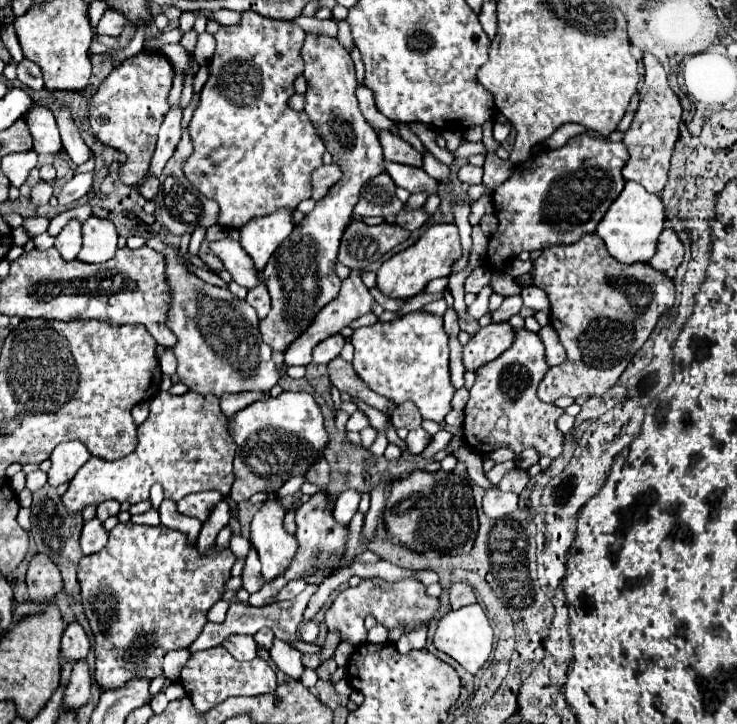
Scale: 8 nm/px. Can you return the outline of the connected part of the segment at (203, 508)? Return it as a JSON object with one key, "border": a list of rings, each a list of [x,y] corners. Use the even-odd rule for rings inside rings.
{"border":[[[201,491],[201,493],[193,493],[183,497],[177,503],[177,511],[187,515],[187,517],[197,517],[201,523],[205,523],[211,515],[211,509],[223,501],[223,495],[219,491]]]}

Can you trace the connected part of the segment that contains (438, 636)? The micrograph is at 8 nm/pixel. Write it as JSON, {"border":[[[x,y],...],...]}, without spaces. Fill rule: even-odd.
{"border":[[[475,603],[457,611],[449,611],[439,623],[437,623],[437,631],[433,637],[433,643],[439,651],[447,653],[451,659],[455,659],[463,669],[467,669],[469,673],[477,673],[489,659],[491,651],[493,651],[493,629],[489,625],[489,619],[485,615],[485,611]]]}

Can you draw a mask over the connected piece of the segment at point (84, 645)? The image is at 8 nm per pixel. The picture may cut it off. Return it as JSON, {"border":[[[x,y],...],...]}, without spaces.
{"border":[[[79,621],[69,623],[63,633],[63,639],[61,639],[61,657],[75,663],[75,661],[79,661],[79,657],[87,657],[89,647],[91,647],[91,641],[89,641],[89,635],[85,633],[83,625]]]}

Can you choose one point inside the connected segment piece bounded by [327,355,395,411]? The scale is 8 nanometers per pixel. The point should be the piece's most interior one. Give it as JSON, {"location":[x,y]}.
{"location":[341,372]}

